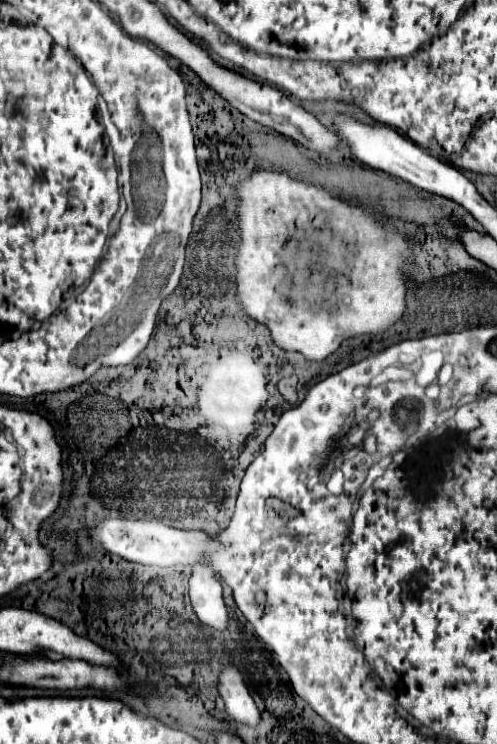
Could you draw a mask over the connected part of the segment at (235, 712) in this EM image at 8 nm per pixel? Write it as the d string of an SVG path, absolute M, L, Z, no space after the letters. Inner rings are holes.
M227 665L221 671L219 695L225 701L227 713L235 721L241 721L241 723L247 723L247 725L257 725L259 723L259 709L255 707L255 701L249 695L241 673L231 665Z

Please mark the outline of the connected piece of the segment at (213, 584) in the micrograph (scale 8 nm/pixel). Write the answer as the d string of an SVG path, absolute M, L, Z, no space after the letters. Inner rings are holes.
M197 565L197 569L193 569L189 581L189 597L201 623L209 625L215 631L225 631L229 617L223 603L221 583L211 571L205 571L203 565Z

